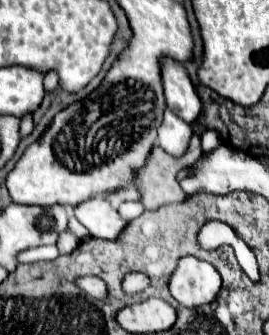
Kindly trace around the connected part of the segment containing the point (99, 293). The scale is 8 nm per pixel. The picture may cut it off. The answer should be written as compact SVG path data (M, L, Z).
M80 276L80 278L76 278L76 286L98 300L106 298L106 292L108 292L104 280L98 276Z

